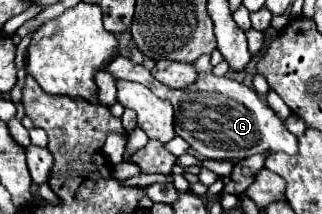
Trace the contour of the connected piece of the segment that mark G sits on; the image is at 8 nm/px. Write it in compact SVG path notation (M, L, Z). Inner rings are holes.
M202 55L194 66L198 76L194 84L182 90L170 89L164 84L158 84L154 76L144 68L132 64L124 56L116 56L104 68L110 76L118 80L132 80L148 87L156 96L170 100L174 106L174 130L176 134L190 144L204 158L212 160L242 160L258 152L286 152L292 154L296 150L296 136L290 134L284 122L268 108L266 102L258 98L258 94L226 76L214 76L214 66L210 62L210 55Z

